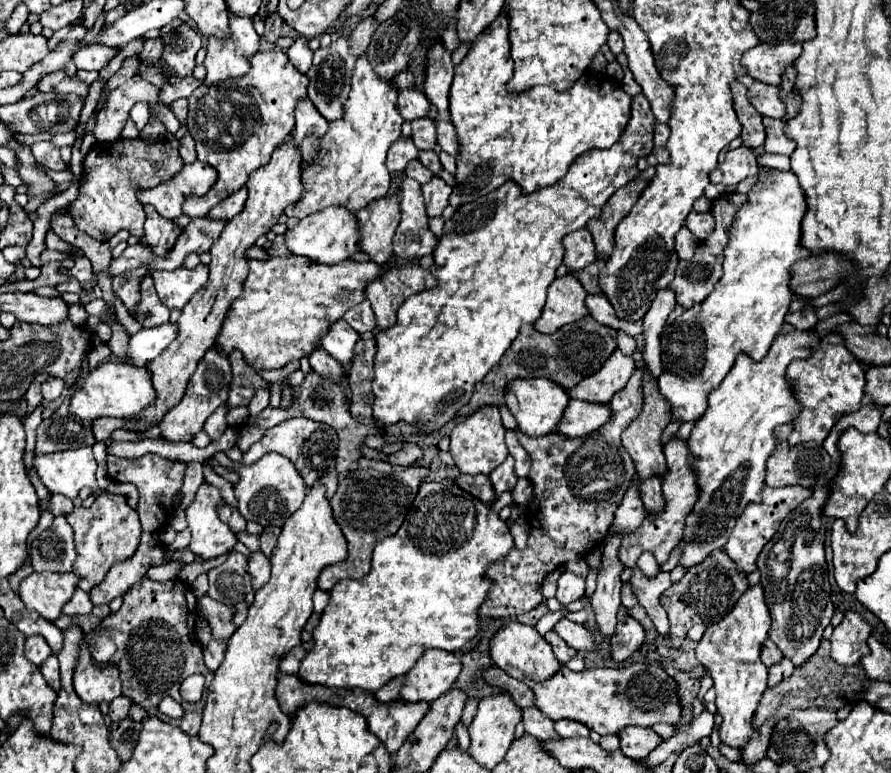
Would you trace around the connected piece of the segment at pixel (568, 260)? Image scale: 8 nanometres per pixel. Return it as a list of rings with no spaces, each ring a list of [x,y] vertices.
[[[578,229],[570,235],[566,235],[564,237],[564,249],[566,249],[564,265],[570,271],[582,271],[584,267],[588,267],[596,261],[594,241],[586,229]]]

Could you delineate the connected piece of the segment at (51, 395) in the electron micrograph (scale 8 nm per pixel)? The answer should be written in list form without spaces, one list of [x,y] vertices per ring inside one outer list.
[[[52,377],[52,379],[42,383],[42,395],[44,395],[44,401],[48,401],[48,403],[56,401],[62,395],[62,391],[64,391],[64,381],[62,379]]]

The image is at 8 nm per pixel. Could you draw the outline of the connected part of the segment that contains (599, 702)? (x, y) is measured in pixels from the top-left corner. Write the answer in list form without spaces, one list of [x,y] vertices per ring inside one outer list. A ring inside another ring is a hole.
[[[632,663],[628,667],[602,667],[602,669],[584,669],[580,673],[570,671],[566,665],[552,677],[548,683],[532,683],[526,681],[528,687],[532,687],[536,695],[536,707],[550,719],[572,719],[578,723],[584,723],[588,729],[600,733],[600,735],[618,735],[628,725],[640,725],[640,727],[652,727],[656,723],[670,723],[676,725],[682,715],[682,703],[678,699],[678,685],[676,681],[654,663]]]

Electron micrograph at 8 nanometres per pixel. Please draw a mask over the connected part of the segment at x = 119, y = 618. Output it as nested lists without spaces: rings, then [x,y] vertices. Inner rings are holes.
[[[146,575],[144,579],[140,579],[140,583],[132,585],[126,591],[124,599],[126,601],[118,613],[104,619],[100,629],[86,635],[94,661],[98,661],[100,665],[106,665],[112,661],[120,665],[124,695],[130,697],[132,703],[142,705],[150,717],[158,717],[170,725],[176,725],[188,735],[198,735],[198,729],[202,725],[206,695],[202,695],[198,703],[184,705],[182,719],[170,719],[168,715],[158,711],[158,701],[164,695],[170,695],[176,701],[182,701],[178,687],[186,677],[194,673],[202,673],[206,677],[204,693],[208,693],[208,685],[212,681],[212,673],[204,665],[202,647],[198,645],[196,633],[194,633],[196,619],[198,619],[196,595],[182,579],[152,581]]]

